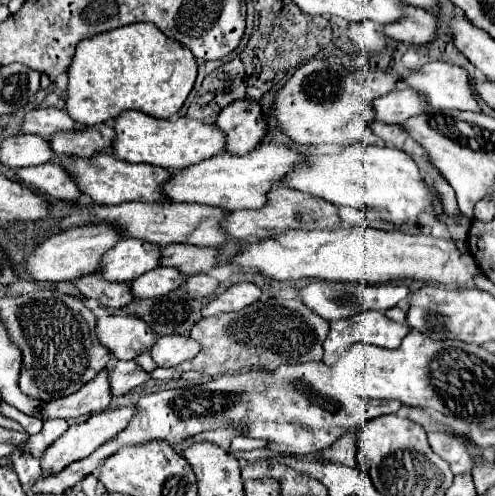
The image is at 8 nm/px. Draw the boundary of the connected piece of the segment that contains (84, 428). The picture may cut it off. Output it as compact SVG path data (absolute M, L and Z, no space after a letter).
M134 407L106 409L106 411L100 411L100 413L92 413L92 415L88 417L88 421L84 421L84 423L80 423L80 425L68 427L68 431L66 431L60 439L56 439L56 441L40 455L42 479L44 479L44 477L50 477L50 475L56 475L56 473L60 473L62 469L66 469L70 463L88 457L88 455L90 455L92 451L96 451L102 443L106 443L108 439L116 437L116 435L128 425L128 421L132 419L132 415L134 415Z

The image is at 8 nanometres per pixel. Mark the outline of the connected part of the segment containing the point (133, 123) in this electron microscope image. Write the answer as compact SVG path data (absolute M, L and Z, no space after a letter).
M126 111L114 119L114 141L110 153L128 163L148 163L164 169L184 169L214 157L224 149L224 133L214 125L206 125L198 119L154 119L142 111Z

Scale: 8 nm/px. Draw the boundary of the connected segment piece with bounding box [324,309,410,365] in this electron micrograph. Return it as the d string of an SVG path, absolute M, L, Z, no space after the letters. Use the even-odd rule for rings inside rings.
M366 309L356 317L330 323L330 335L324 341L324 363L332 363L352 343L370 343L376 347L396 349L410 329L406 325L390 321L384 313Z

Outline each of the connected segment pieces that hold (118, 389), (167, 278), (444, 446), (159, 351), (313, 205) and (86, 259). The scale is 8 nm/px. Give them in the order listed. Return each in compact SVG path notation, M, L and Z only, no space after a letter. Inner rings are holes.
M114 361L114 365L108 365L108 379L112 395L124 395L130 389L146 383L150 375L142 371L134 361Z
M156 267L152 271L142 273L138 279L130 281L130 293L134 295L134 299L162 297L178 289L182 283L184 283L184 277L176 269Z
M428 433L430 447L440 453L444 461L450 463L452 471L458 473L470 473L474 469L474 455L468 451L468 445L456 437L450 437L446 433Z
M168 335L168 337L156 339L156 345L152 345L150 355L158 367L176 367L182 361L194 357L198 351L200 351L200 345L190 337Z
M276 187L268 191L268 201L260 209L248 209L248 211L232 211L222 221L220 227L226 235L234 239L264 239L272 237L276 233L282 233L286 229L332 229L336 223L340 223L338 207L322 201L320 197L300 193L286 187Z
M110 225L72 227L38 243L34 251L24 259L24 271L38 283L76 281L88 273L94 273L94 269L98 269L100 257L118 241L120 241L120 233L116 233L116 229Z

